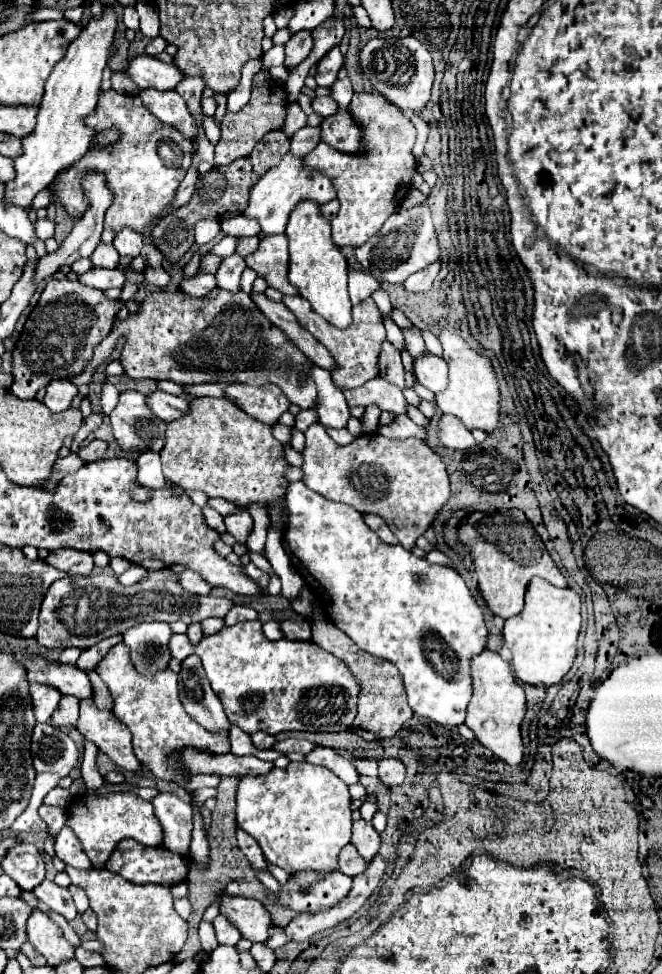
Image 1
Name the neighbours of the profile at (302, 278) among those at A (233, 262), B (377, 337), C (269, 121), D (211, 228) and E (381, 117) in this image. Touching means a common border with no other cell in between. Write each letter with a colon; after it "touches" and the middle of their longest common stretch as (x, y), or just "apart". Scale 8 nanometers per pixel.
A: apart
B: touches (324, 317)
C: apart
D: apart
E: touches (331, 235)

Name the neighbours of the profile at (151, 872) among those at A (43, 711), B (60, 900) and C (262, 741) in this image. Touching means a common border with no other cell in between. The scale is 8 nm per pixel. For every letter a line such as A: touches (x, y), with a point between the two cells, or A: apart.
A: apart
B: apart
C: apart

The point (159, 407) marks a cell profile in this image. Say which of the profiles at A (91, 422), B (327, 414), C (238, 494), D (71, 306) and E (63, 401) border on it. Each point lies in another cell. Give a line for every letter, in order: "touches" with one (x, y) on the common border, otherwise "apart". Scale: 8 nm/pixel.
A: apart
B: apart
C: touches (181, 416)
D: apart
E: apart

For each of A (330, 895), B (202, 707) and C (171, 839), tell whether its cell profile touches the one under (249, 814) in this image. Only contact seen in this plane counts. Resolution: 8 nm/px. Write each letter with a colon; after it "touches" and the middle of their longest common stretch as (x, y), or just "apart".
A: touches (314, 871)
B: apart
C: apart

